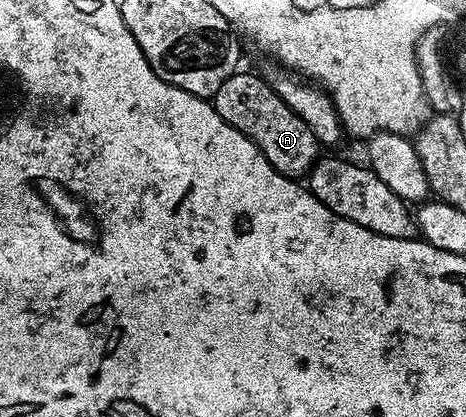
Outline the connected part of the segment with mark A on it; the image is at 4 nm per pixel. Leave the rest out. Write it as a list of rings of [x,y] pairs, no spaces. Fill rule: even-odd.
[[[245,69],[237,70],[235,75],[222,81],[222,89],[214,96],[214,106],[218,114],[234,129],[238,129],[270,161],[278,173],[289,177],[304,177],[312,170],[318,156],[321,154],[321,144],[316,142],[314,133],[278,93],[259,74],[251,75]]]

